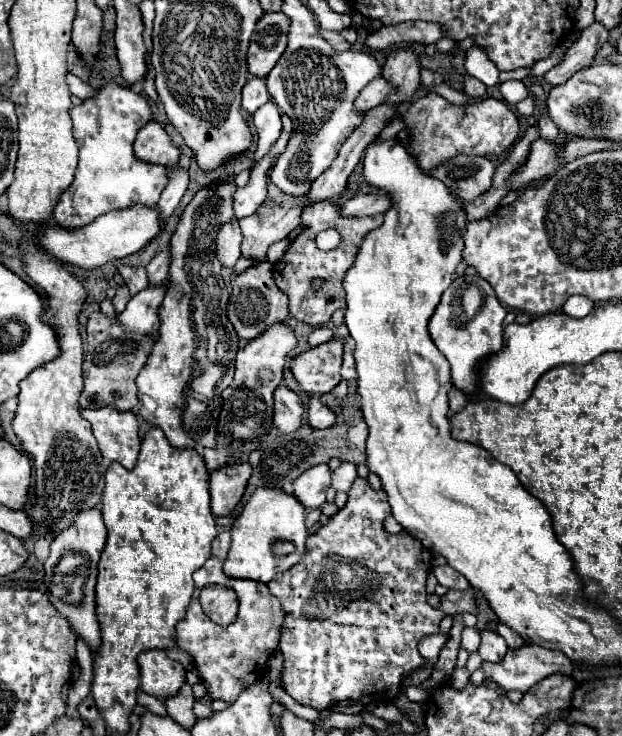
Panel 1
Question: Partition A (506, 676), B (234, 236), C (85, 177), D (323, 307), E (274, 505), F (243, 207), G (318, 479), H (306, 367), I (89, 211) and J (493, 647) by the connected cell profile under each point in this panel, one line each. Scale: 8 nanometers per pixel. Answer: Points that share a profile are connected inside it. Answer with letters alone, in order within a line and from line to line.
A
B
C I
D
E
F
G
H
J

